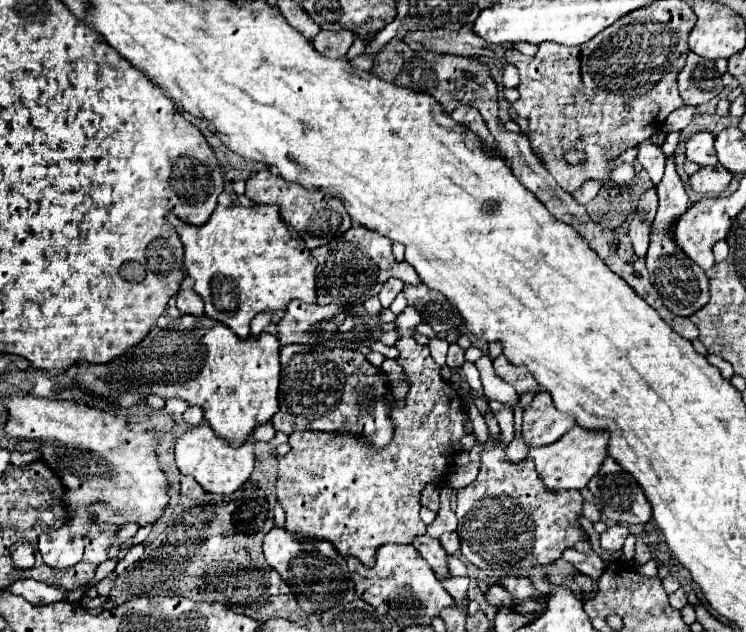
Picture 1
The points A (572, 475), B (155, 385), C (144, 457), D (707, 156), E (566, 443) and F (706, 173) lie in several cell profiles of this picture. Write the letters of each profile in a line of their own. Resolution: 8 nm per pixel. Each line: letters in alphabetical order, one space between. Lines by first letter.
A E
B
C
D
F

